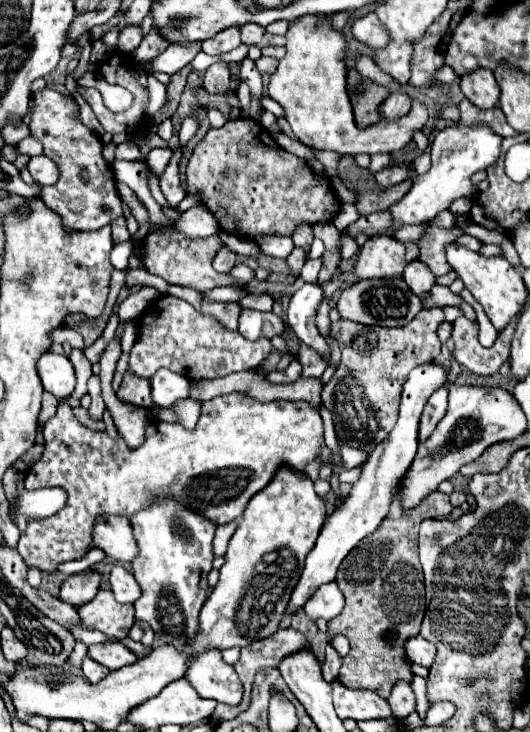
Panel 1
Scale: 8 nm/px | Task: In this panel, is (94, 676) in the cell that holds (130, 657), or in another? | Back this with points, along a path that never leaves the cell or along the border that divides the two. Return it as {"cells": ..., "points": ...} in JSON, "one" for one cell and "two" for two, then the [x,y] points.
{"cells":"two","points":[[88,654],[96,662],[99,662],[103,667],[109,668],[111,671]]}

